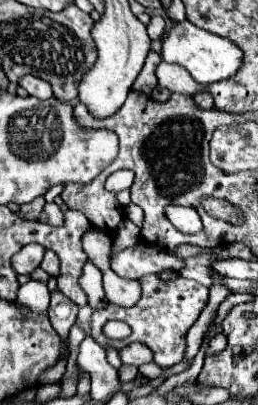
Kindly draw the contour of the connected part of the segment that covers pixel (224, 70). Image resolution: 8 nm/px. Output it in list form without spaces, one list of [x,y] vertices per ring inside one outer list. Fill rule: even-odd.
[[[180,21],[180,23],[172,25],[170,31],[162,39],[162,59],[168,63],[182,65],[184,69],[188,69],[188,73],[198,83],[208,85],[208,83],[224,81],[224,79],[230,79],[232,75],[236,75],[236,71],[242,65],[242,51],[238,49],[236,43],[232,43],[226,37],[204,31],[196,25],[192,25],[190,21]]]

